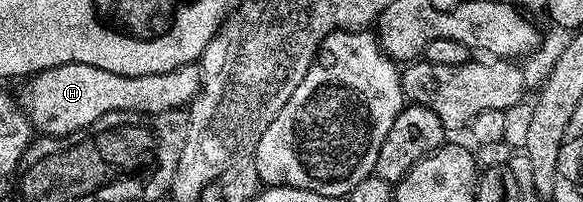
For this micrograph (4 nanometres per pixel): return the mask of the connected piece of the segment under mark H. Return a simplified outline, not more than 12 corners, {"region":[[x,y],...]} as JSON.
{"region":[[73,62],[42,70],[16,101],[42,136],[108,112],[189,107],[202,72],[120,76]]}

